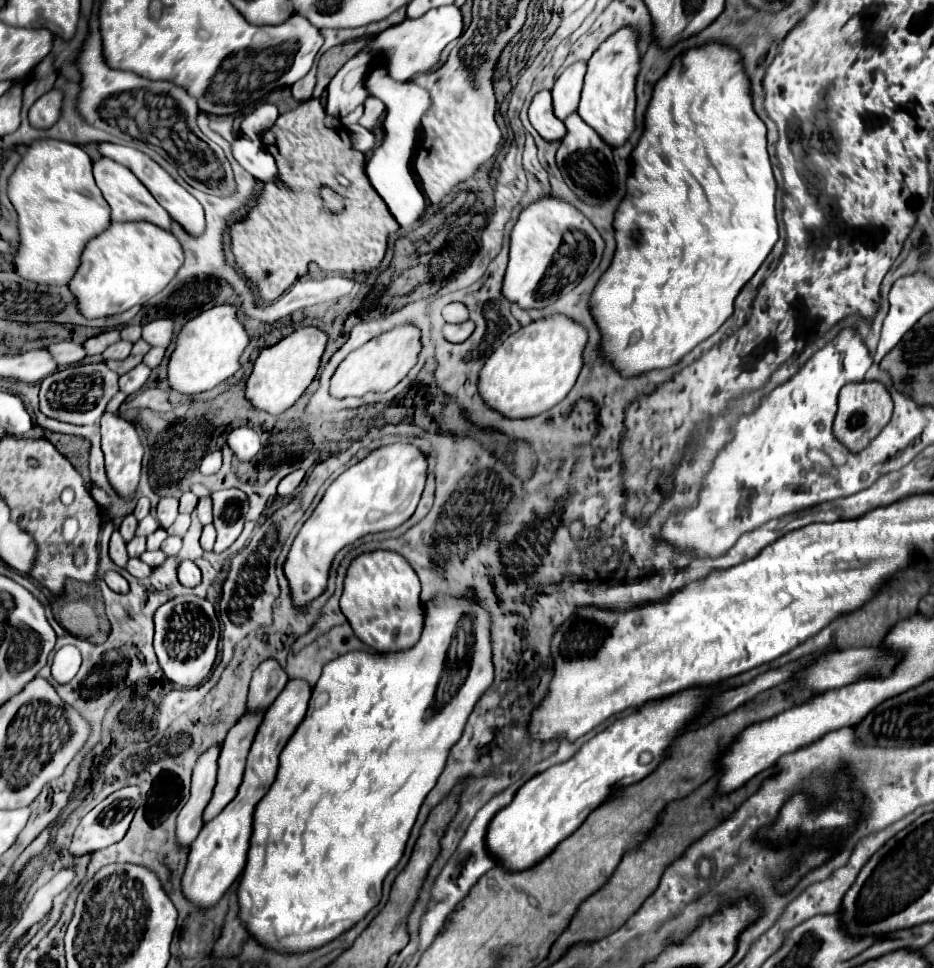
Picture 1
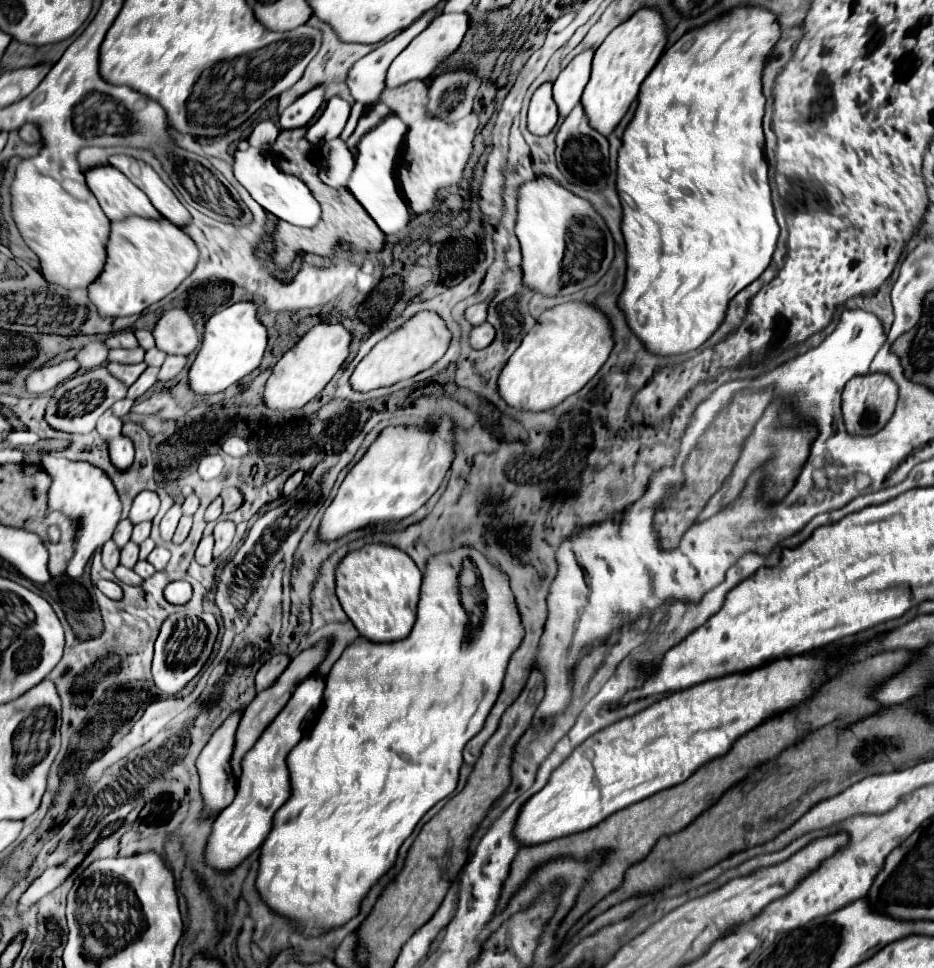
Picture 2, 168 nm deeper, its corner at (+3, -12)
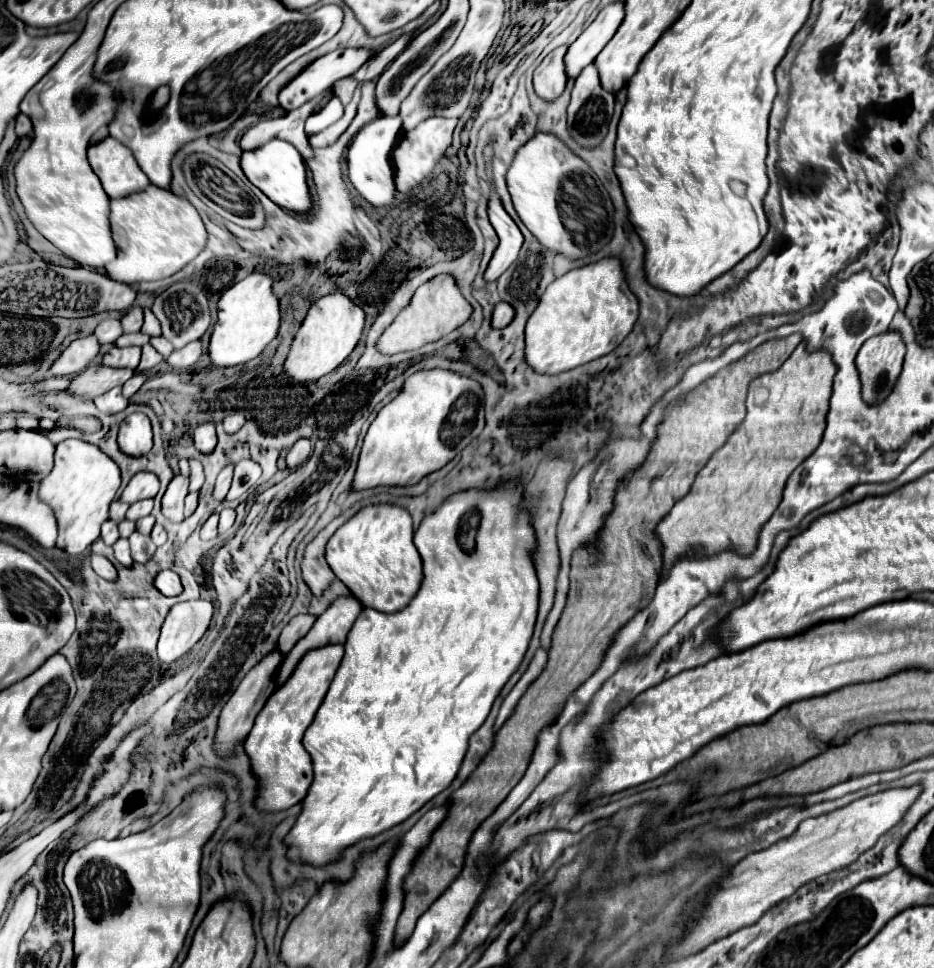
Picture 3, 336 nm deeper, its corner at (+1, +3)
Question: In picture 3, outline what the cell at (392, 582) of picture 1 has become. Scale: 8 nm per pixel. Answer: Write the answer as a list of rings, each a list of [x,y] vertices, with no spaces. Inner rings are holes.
[[[393,503],[363,507],[343,523],[327,543],[327,563],[363,607],[385,613],[401,611],[415,597],[423,579],[421,557],[413,545],[411,515]]]

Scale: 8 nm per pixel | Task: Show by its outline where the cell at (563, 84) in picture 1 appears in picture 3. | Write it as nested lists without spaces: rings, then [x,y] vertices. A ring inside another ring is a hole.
[[[613,1],[607,7],[601,9],[597,19],[577,37],[575,43],[571,43],[565,63],[567,63],[567,75],[577,77],[581,69],[595,61],[597,53],[611,41],[615,35],[615,29],[623,23],[625,17],[625,1]]]

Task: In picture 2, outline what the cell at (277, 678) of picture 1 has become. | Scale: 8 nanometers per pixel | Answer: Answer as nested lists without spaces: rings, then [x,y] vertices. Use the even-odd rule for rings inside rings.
[[[277,654],[269,662],[265,662],[259,668],[257,676],[255,676],[255,690],[261,692],[261,690],[273,686],[273,682],[283,674],[283,670],[287,668],[287,664],[289,664],[289,658],[283,656],[283,654]]]

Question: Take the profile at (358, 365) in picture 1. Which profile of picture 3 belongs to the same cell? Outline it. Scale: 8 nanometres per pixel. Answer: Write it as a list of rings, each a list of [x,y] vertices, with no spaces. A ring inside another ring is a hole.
[[[445,273],[435,275],[433,279],[429,279],[423,285],[419,285],[419,289],[415,291],[415,295],[411,297],[411,303],[399,311],[399,315],[395,317],[395,321],[379,337],[377,349],[381,353],[387,353],[387,355],[419,349],[425,343],[437,341],[443,335],[447,335],[453,329],[457,329],[459,325],[463,325],[471,317],[471,313],[473,313],[473,307],[461,295],[461,291],[459,291],[453,275],[445,275]]]

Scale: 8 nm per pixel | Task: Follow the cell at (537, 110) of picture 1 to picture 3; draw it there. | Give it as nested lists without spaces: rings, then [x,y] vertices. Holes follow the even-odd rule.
[[[561,45],[561,47],[553,49],[541,61],[541,65],[535,69],[535,75],[533,75],[535,91],[539,93],[539,97],[543,97],[547,101],[559,97],[565,89],[565,83],[567,83],[565,61],[563,61],[565,53],[567,53],[567,45]]]

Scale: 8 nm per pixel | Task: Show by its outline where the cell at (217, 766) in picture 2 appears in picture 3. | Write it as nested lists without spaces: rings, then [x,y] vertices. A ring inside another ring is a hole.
[[[271,649],[271,653],[267,653],[267,657],[263,657],[263,661],[259,661],[259,665],[255,665],[247,677],[239,683],[239,687],[235,689],[235,693],[231,695],[231,699],[227,701],[227,705],[223,707],[221,711],[221,717],[219,717],[219,729],[217,729],[217,753],[219,755],[229,755],[233,753],[233,747],[237,741],[245,739],[255,723],[255,717],[257,713],[263,709],[263,705],[267,703],[267,699],[271,697],[271,693],[277,689],[277,683],[275,683],[275,673],[279,669],[279,665],[285,661],[285,653],[279,653],[279,649]]]

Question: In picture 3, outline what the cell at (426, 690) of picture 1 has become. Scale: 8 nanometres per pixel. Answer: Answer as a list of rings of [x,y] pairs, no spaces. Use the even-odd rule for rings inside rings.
[[[501,481],[495,489],[465,489],[449,495],[443,505],[433,511],[431,515],[423,517],[415,531],[415,547],[423,555],[423,583],[417,591],[417,595],[411,599],[411,603],[397,611],[397,613],[383,613],[377,609],[363,609],[363,613],[357,617],[351,633],[347,635],[345,641],[345,657],[335,673],[335,679],[331,681],[331,687],[317,711],[315,721],[305,733],[303,745],[313,757],[313,783],[309,787],[309,793],[303,801],[303,811],[291,829],[291,833],[285,837],[289,845],[289,857],[295,861],[307,861],[309,865],[327,865],[335,859],[339,859],[341,851],[365,837],[373,837],[385,829],[391,829],[395,823],[405,821],[409,815],[413,815],[417,809],[421,809],[429,799],[433,799],[437,793],[447,789],[451,781],[455,779],[459,765],[463,761],[463,755],[467,751],[467,741],[469,737],[483,725],[487,719],[491,705],[503,685],[509,681],[509,677],[519,669],[537,621],[537,609],[539,609],[539,579],[535,571],[535,561],[533,561],[533,551],[537,547],[537,537],[535,529],[531,525],[531,513],[525,511],[523,505],[523,487],[521,483],[515,481]],[[467,527],[477,527],[475,535],[475,547],[471,553],[467,553],[461,543],[459,543],[459,531],[465,531]]]

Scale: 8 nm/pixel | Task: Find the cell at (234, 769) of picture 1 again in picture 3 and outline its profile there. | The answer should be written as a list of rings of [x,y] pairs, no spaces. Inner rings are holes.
[[[355,595],[337,597],[329,605],[329,609],[317,617],[311,631],[287,653],[287,659],[277,671],[277,685],[283,685],[287,681],[287,677],[291,675],[291,669],[295,669],[295,663],[309,649],[315,649],[319,645],[329,645],[329,643],[343,643],[361,611],[363,611],[363,605]]]

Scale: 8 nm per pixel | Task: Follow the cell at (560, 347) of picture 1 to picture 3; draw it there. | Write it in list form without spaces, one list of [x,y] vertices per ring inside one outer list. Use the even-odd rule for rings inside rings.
[[[607,257],[595,263],[587,263],[583,267],[567,271],[563,277],[557,277],[541,295],[537,309],[527,321],[525,359],[537,373],[557,375],[575,369],[597,357],[611,353],[631,333],[637,317],[639,317],[639,303],[627,285],[619,257]]]

